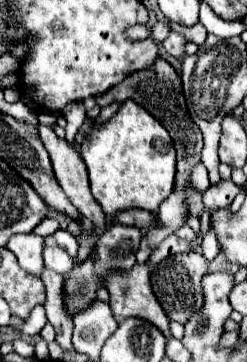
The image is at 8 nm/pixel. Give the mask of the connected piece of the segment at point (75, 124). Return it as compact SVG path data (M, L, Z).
M71 103L67 105L62 111L62 115L67 121L67 126L65 128L66 136L68 142L70 142L72 147L76 146L75 134L78 132L80 126L86 119L86 111L82 103Z

